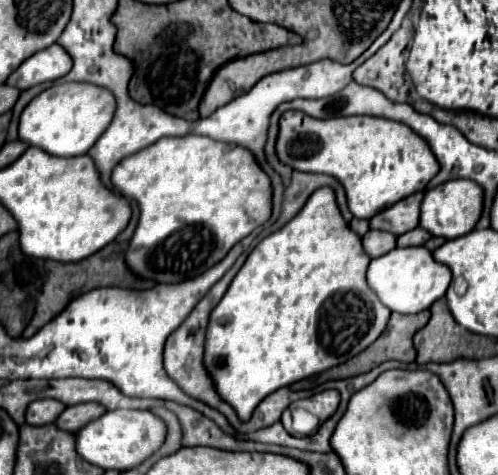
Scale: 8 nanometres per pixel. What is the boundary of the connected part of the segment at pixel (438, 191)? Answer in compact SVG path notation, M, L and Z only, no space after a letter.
M468 179L448 181L448 183L442 183L440 187L424 191L424 197L420 203L420 227L426 229L434 237L456 239L474 229L476 221L480 219L480 213L482 213L480 187L476 187L476 183L472 183Z

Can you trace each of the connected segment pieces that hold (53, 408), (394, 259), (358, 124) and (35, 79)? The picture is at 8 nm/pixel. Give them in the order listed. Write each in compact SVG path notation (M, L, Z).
M38 399L32 401L26 409L26 423L28 425L48 425L54 423L56 417L64 411L64 403L56 399Z
M396 247L388 255L370 261L366 279L370 289L378 295L380 303L384 303L390 311L414 315L430 309L434 301L446 295L446 289L452 281L452 273L448 267L436 263L426 247L408 247L408 249Z
M286 111L280 117L276 155L280 163L294 171L334 175L346 191L348 209L358 219L370 219L400 199L424 191L440 169L428 145L408 127L362 115L312 119L300 111Z
M52 45L48 49L42 49L28 57L6 81L6 85L16 87L20 91L26 91L34 85L46 83L46 81L56 81L64 77L72 69L72 59L70 55L60 47Z

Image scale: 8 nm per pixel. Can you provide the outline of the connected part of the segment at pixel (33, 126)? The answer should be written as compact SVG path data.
M60 83L36 95L20 115L18 137L20 141L40 147L54 157L86 155L96 139L112 121L116 101L108 89L92 83Z

